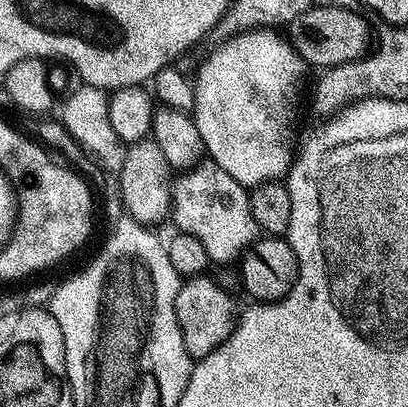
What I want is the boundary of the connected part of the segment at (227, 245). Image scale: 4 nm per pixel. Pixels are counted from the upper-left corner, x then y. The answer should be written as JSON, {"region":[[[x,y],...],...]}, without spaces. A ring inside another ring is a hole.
{"region":[[[206,164],[183,172],[179,176],[182,178],[173,182],[172,220],[178,224],[177,232],[200,239],[200,244],[204,251],[208,251],[211,262],[234,263],[259,240],[260,230],[256,219],[252,219],[248,189],[226,171],[213,164]]]}

